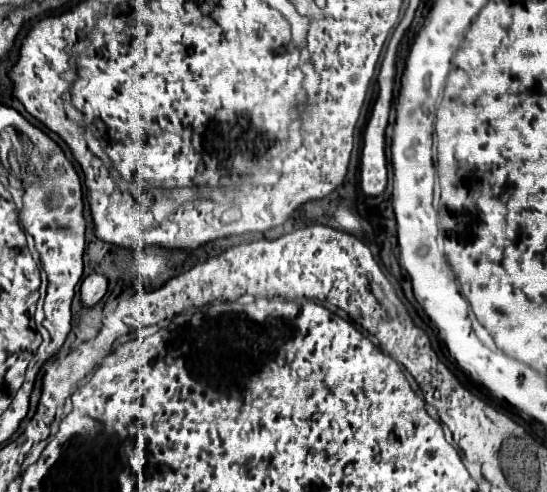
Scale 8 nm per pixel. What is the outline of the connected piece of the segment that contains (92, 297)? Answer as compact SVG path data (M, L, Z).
M96 273L88 275L88 277L82 281L82 285L80 285L80 303L82 303L84 307L96 305L96 303L104 297L106 287L108 287L106 277L96 275Z

